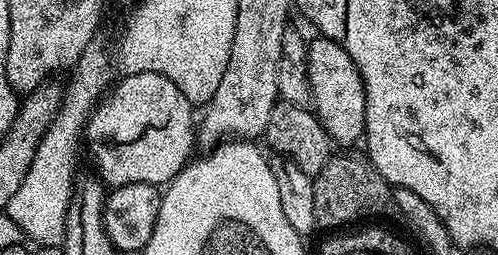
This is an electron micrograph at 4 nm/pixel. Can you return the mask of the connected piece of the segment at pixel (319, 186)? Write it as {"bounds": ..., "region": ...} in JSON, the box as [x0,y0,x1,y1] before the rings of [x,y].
{"bounds":[312,154,392,230],"region":[[[334,154],[324,166],[324,170],[320,170],[320,174],[314,177],[312,199],[316,201],[317,227],[338,230],[343,226],[353,225],[350,224],[353,220],[362,220],[365,216],[378,216],[386,207],[389,209],[392,204],[392,186],[365,155]]]}

